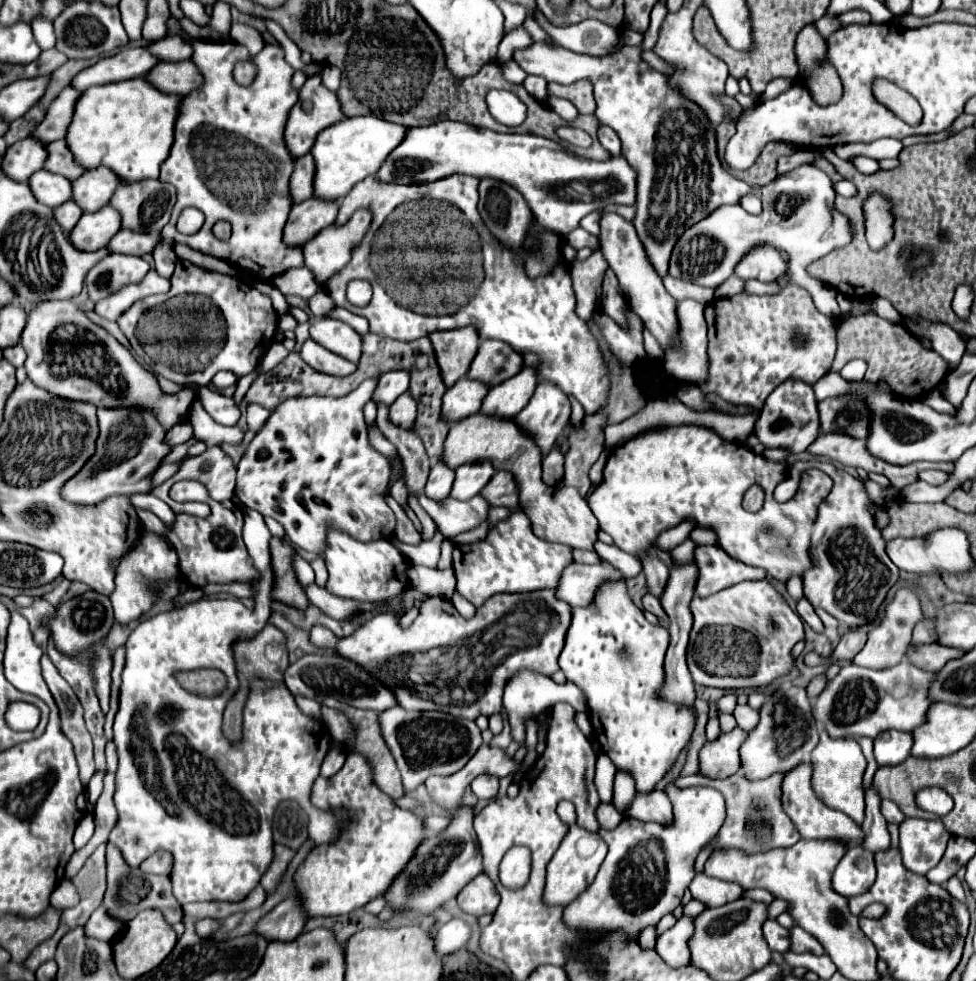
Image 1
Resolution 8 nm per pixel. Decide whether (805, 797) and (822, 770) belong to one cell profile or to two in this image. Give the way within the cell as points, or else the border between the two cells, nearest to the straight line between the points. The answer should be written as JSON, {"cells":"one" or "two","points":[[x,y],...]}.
{"cells":"two","points":[[809,762],[812,766],[811,782],[815,794],[829,808],[844,812],[849,818],[852,818],[860,825]]}

